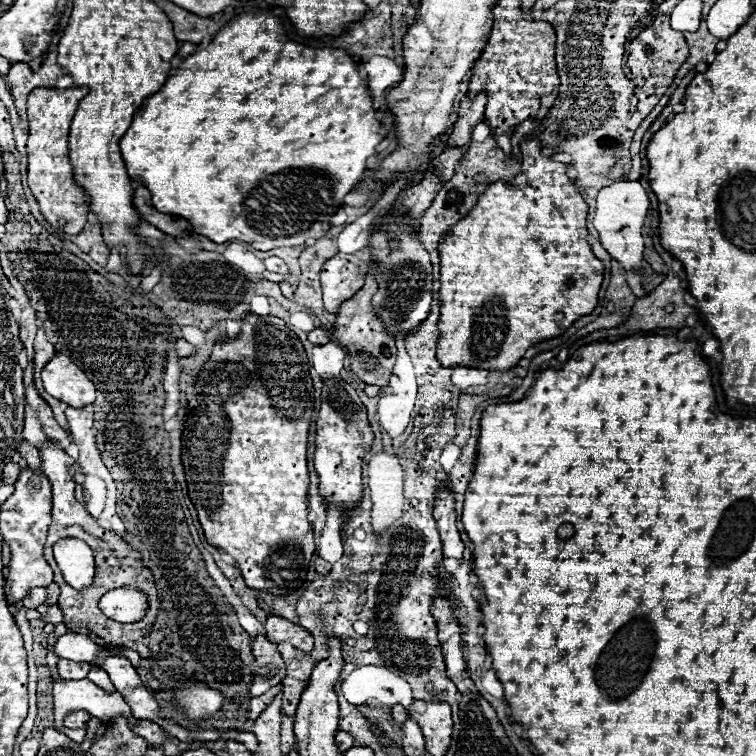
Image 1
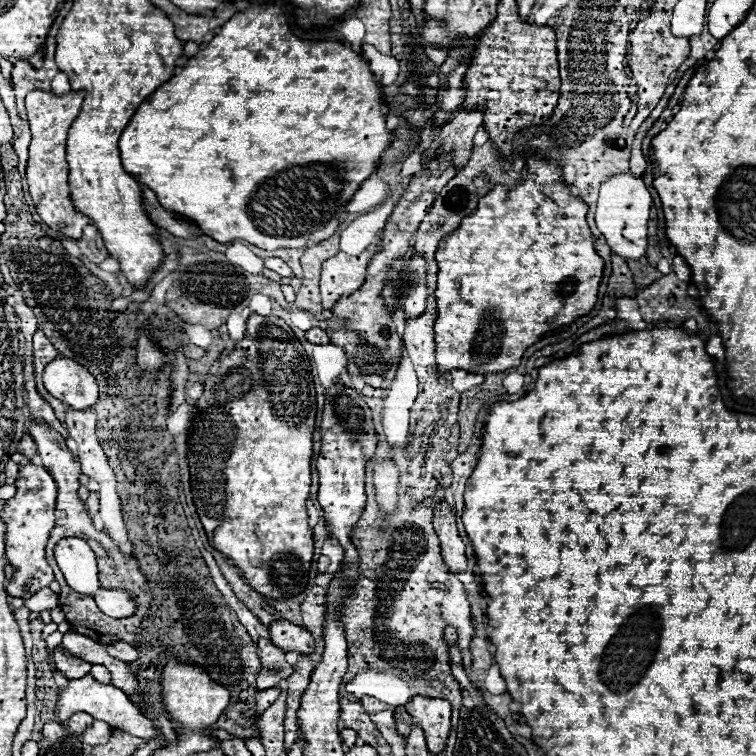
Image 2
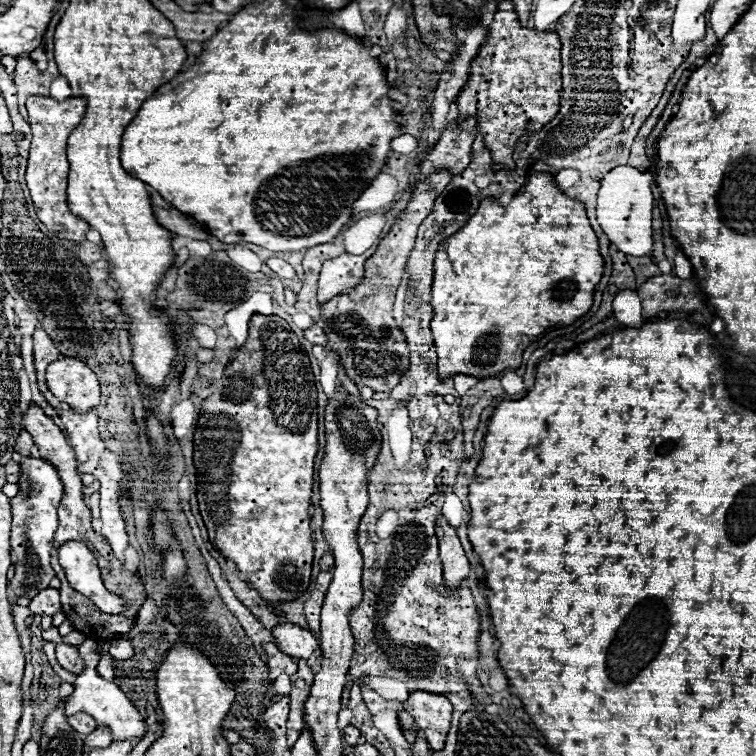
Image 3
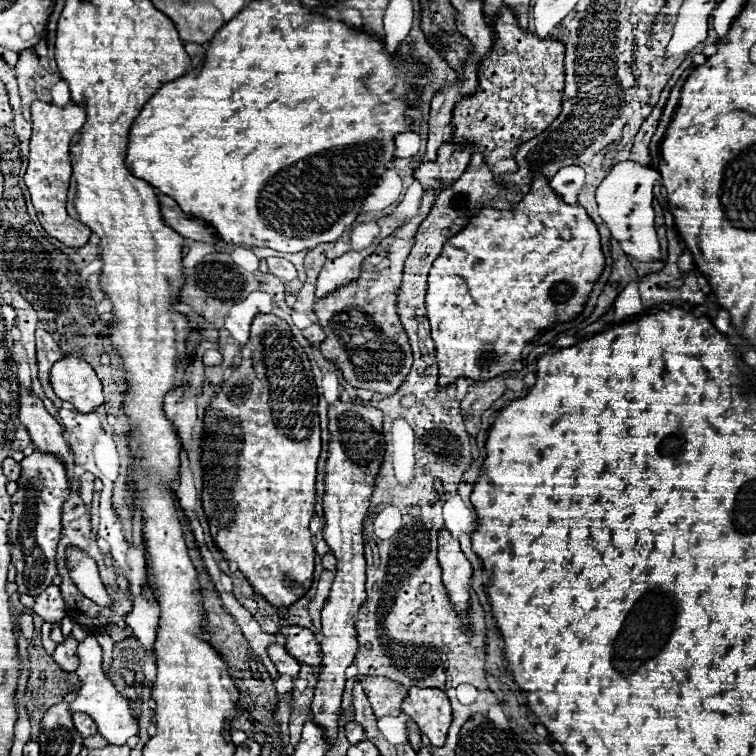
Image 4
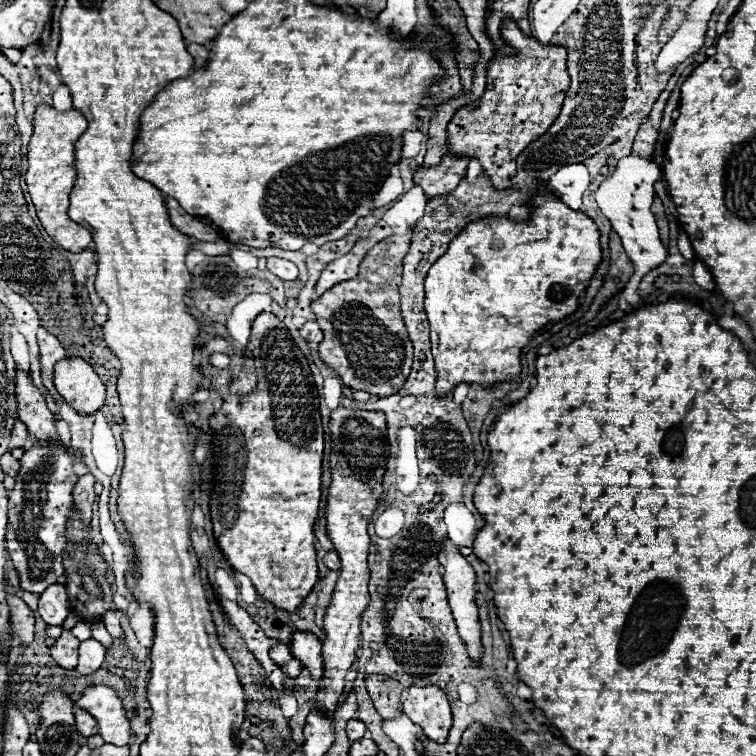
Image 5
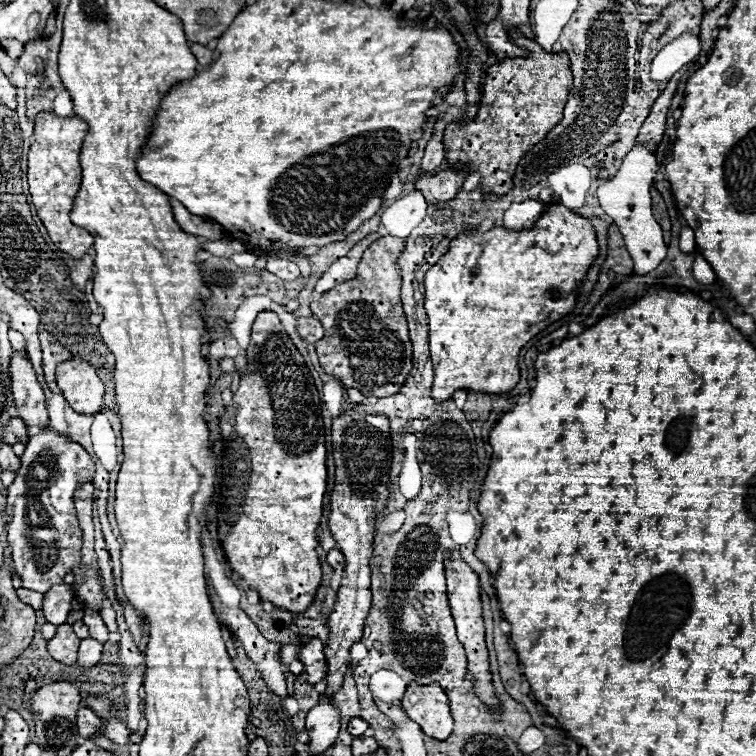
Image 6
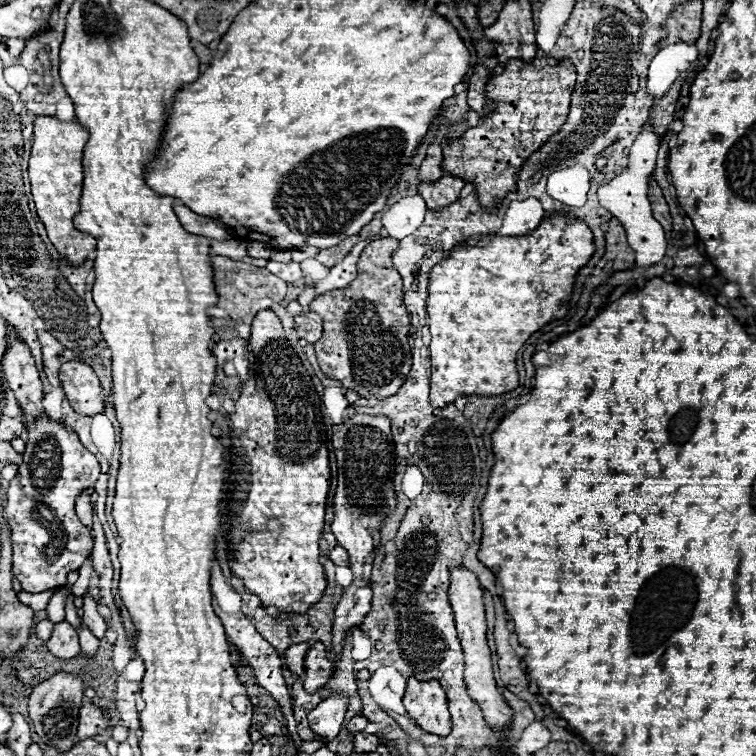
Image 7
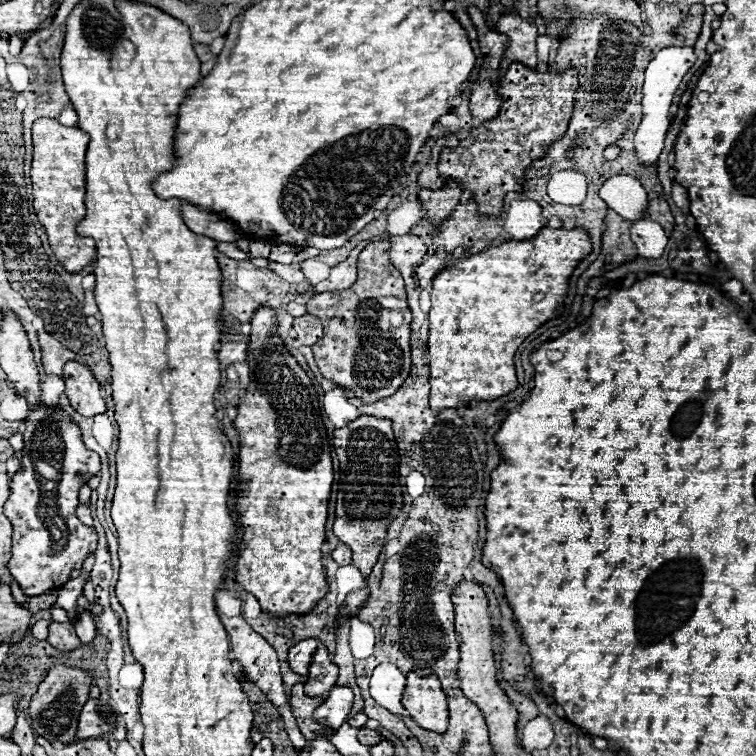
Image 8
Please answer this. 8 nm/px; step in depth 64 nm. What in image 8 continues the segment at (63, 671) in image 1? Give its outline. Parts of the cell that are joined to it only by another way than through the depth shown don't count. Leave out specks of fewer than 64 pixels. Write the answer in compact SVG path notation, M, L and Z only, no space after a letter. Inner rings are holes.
M50 622L46 640L58 650L74 650L80 644L74 624L58 624L58 622Z

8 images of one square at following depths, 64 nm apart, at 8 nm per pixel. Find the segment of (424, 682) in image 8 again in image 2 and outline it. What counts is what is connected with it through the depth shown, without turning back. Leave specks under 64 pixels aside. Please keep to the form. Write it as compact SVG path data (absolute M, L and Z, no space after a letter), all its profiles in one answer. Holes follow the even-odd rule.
M414 696L404 708L414 718L414 722L424 730L428 750L432 754L440 754L446 746L450 732L450 712L452 712L450 702L442 698Z

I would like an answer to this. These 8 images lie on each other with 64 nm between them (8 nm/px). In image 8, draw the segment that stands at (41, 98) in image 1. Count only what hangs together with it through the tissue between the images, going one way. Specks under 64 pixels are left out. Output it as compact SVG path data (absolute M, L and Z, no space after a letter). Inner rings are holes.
M38 118L32 128L34 138L34 158L32 158L32 192L34 210L48 234L48 242L64 266L66 272L80 272L96 258L96 246L92 238L82 238L76 234L76 224L86 216L86 146L88 134L78 126L62 126L54 118Z

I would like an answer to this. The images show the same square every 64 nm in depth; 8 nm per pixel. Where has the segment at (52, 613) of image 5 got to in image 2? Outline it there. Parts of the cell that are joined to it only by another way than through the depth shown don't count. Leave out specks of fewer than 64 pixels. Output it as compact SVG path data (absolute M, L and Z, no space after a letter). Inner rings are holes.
M42 588L32 598L26 600L26 608L32 612L42 612L42 610L50 612L52 608L58 608L58 594L52 592L50 588Z

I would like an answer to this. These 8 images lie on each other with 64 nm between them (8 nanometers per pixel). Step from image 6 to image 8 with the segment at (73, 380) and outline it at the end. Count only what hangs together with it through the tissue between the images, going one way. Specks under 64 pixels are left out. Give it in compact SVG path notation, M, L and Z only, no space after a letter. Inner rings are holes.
M68 362L64 366L64 382L66 382L66 396L72 404L72 408L86 416L92 418L96 414L104 414L108 410L104 398L102 398L102 388L90 368L78 364L78 362Z

